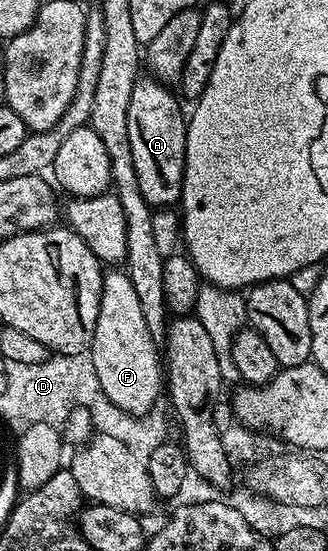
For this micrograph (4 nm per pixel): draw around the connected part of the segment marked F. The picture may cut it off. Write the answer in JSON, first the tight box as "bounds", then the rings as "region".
{"bounds":[91,271,163,415],"region":[[[117,271],[106,272],[101,278],[101,306],[91,346],[91,368],[97,376],[96,388],[111,404],[123,413],[144,415],[158,404],[157,396],[162,396],[163,359],[147,331],[139,295],[131,287],[129,274],[113,272]]]}

